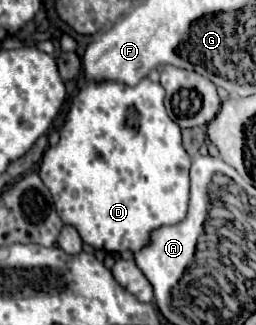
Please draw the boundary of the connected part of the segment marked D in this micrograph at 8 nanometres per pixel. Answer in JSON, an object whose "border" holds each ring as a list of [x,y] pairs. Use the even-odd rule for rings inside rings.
{"border":[[[143,77],[135,87],[129,87],[125,83],[119,81],[89,81],[85,89],[81,89],[69,109],[69,115],[65,117],[65,123],[59,131],[61,139],[55,147],[49,147],[41,159],[41,167],[39,167],[39,175],[41,181],[45,183],[45,187],[51,191],[53,201],[55,201],[55,209],[59,213],[59,217],[63,219],[63,223],[77,227],[81,239],[85,243],[89,243],[95,249],[107,251],[107,253],[123,253],[127,249],[131,251],[141,251],[143,247],[151,245],[151,235],[155,229],[163,227],[163,225],[177,225],[185,219],[187,215],[187,203],[189,203],[190,195],[190,178],[189,170],[191,167],[191,157],[187,155],[187,151],[183,149],[181,143],[181,129],[177,123],[173,123],[173,119],[169,119],[165,107],[163,107],[163,99],[165,99],[165,89],[159,83],[153,83],[149,77]]]}

